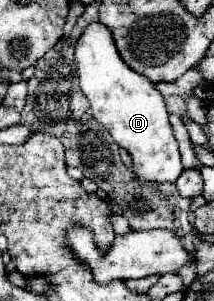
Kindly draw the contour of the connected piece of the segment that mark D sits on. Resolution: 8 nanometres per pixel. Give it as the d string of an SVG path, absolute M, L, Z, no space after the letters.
M94 22L78 38L76 64L80 88L92 104L94 118L112 134L116 144L132 156L132 172L140 184L148 182L176 182L184 166L180 162L178 142L168 120L168 110L162 94L154 88L146 76L130 70L122 64L122 58L114 46L112 34L106 32L104 24Z

